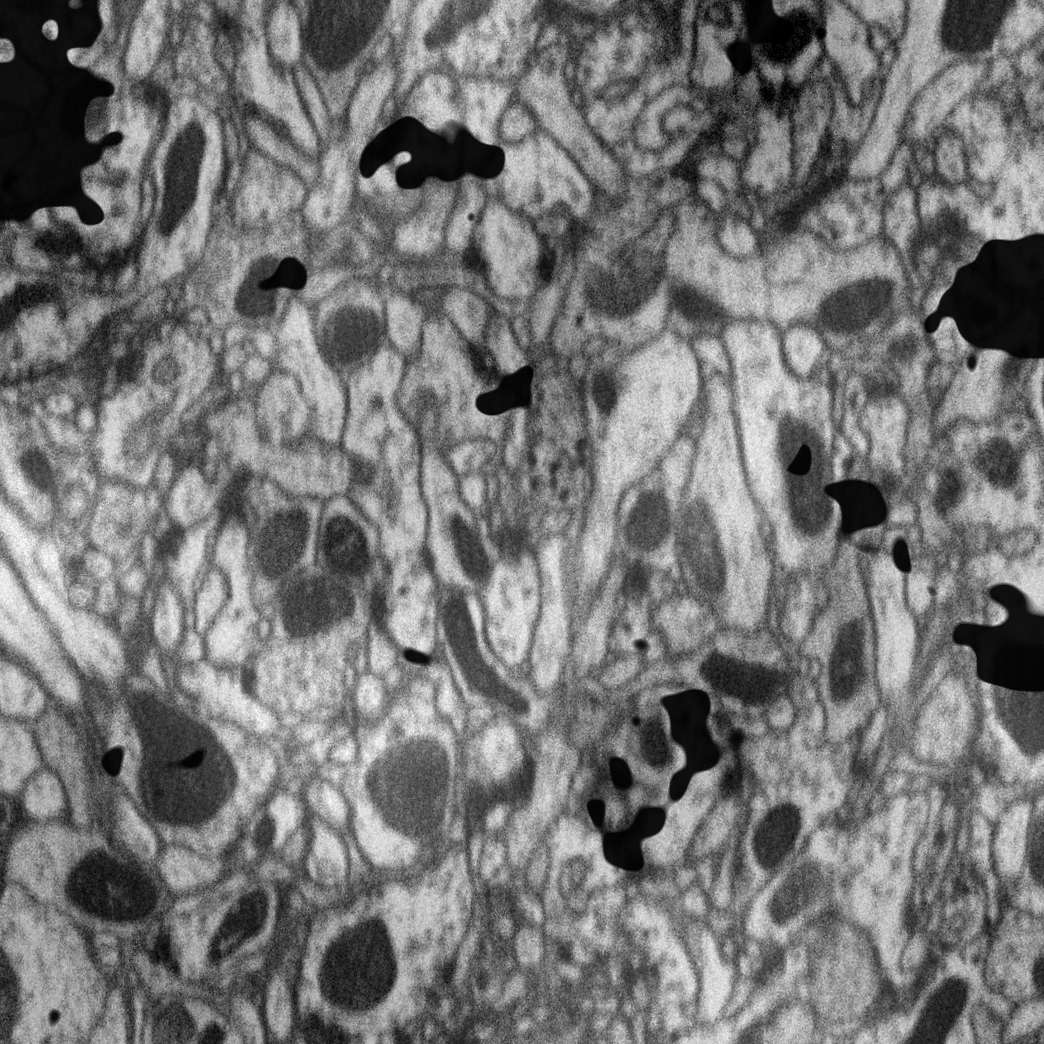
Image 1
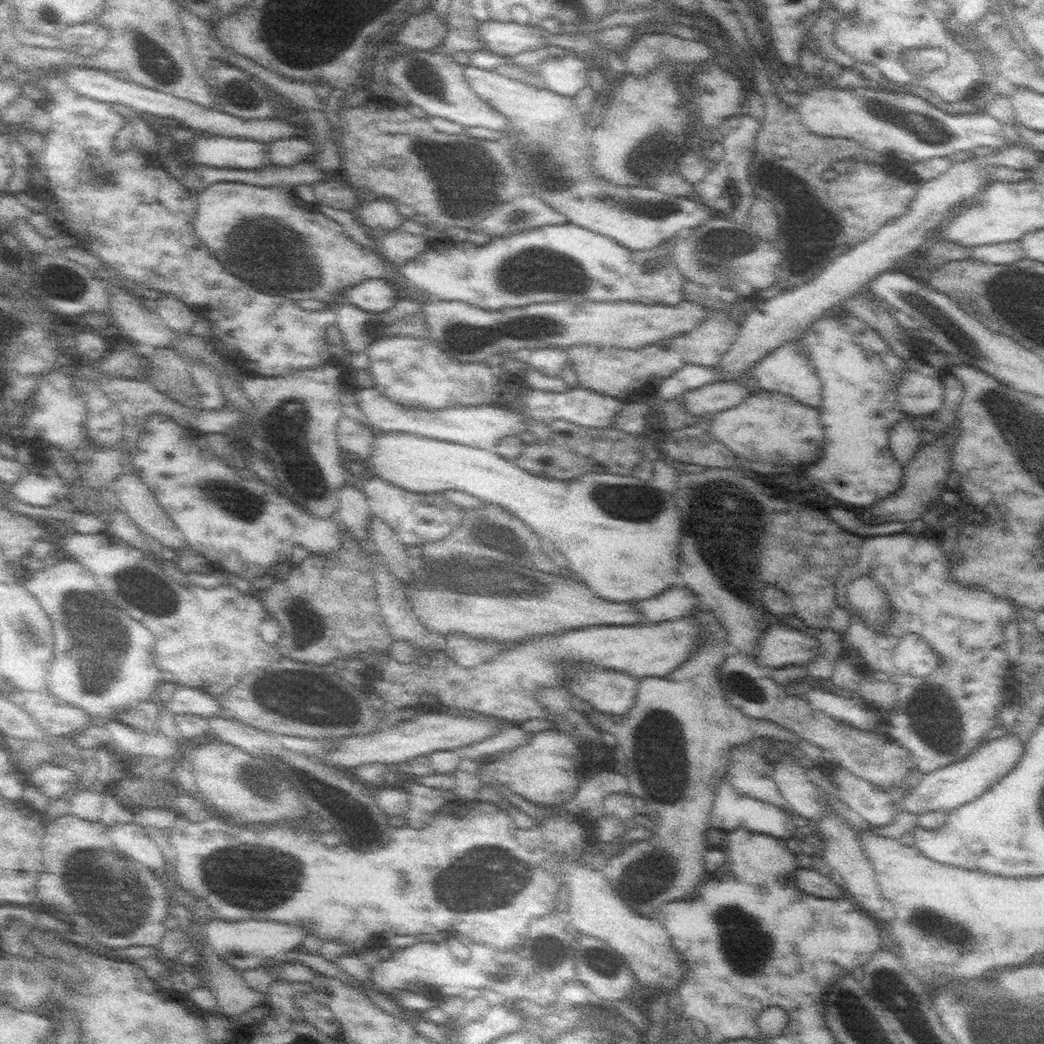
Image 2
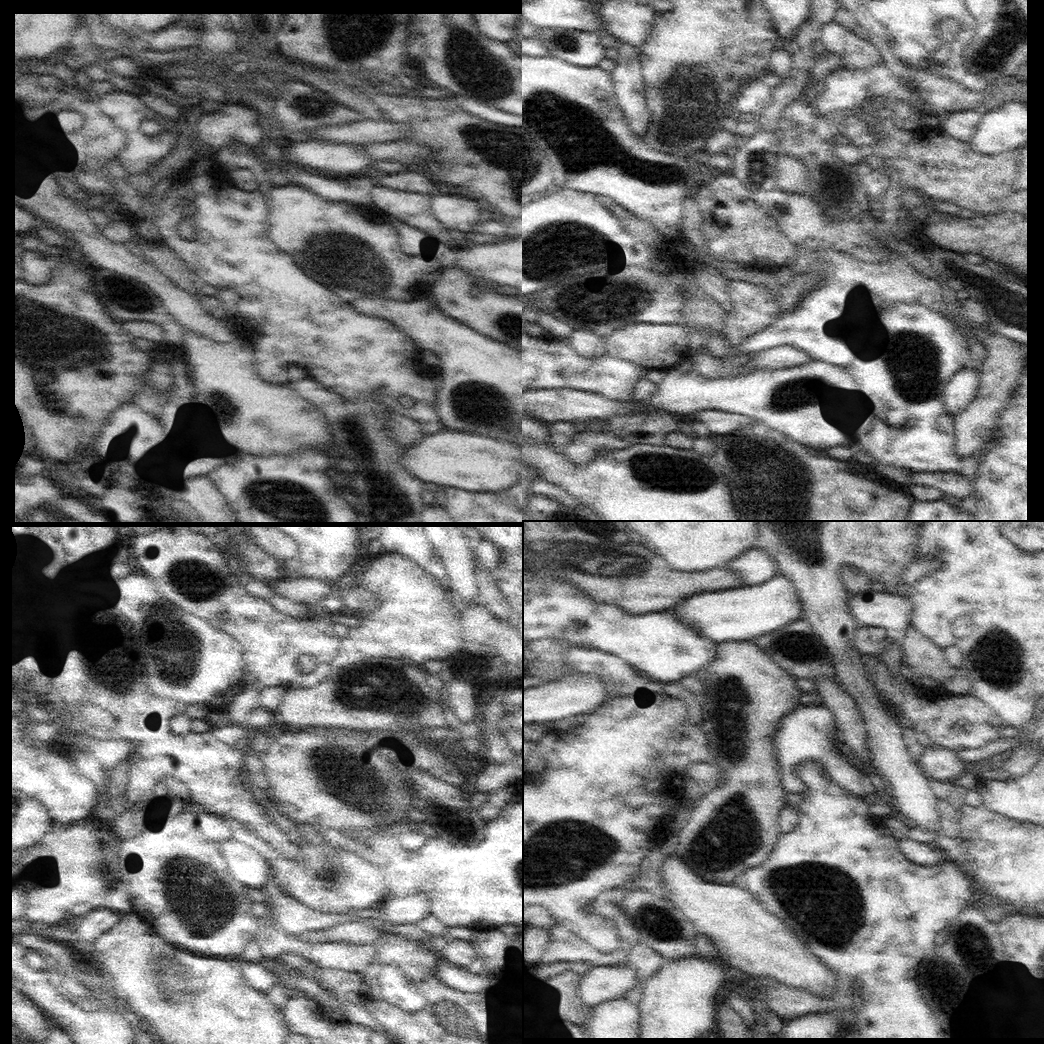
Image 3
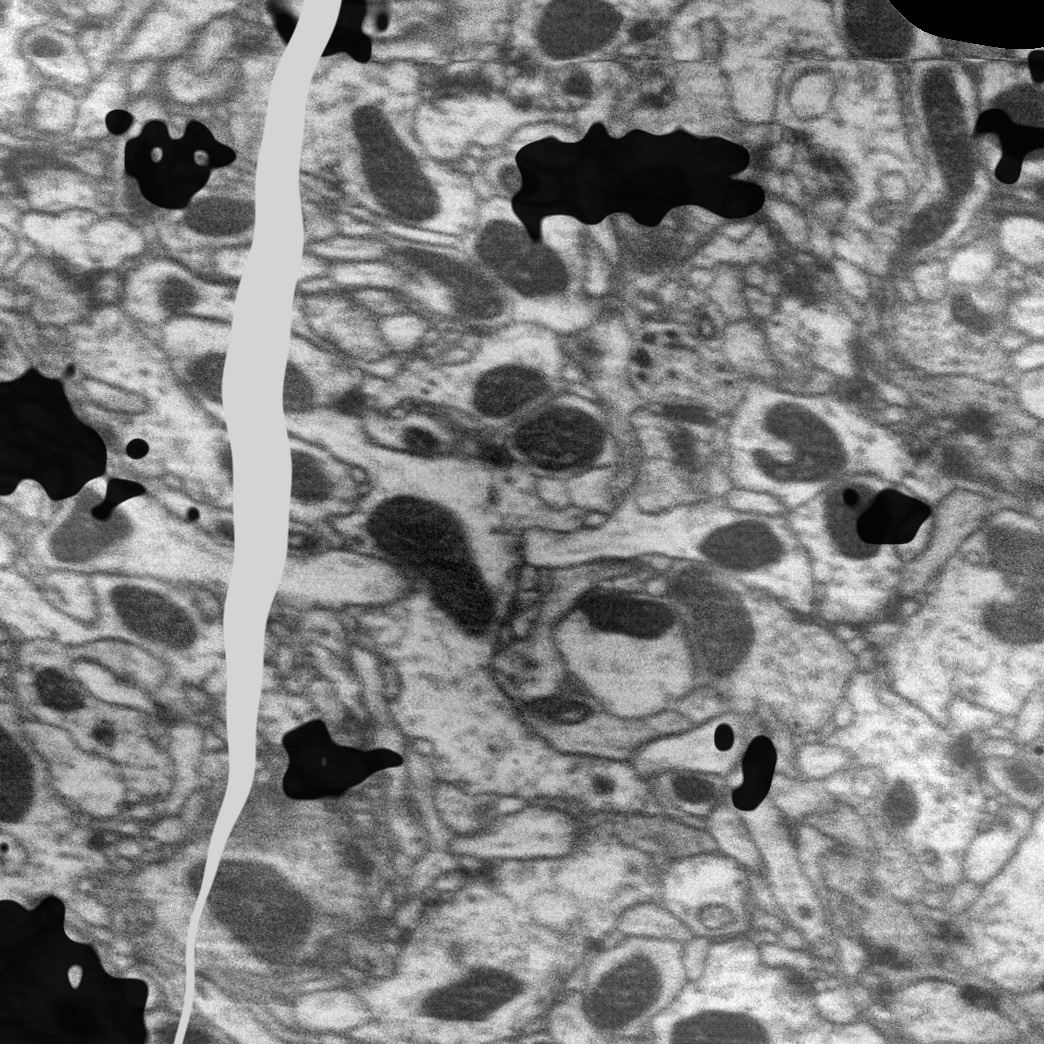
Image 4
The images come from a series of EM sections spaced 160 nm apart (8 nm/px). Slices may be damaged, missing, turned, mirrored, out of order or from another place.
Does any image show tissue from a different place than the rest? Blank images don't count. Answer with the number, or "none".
none

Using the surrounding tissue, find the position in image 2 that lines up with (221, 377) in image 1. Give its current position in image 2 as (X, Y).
(697, 128)

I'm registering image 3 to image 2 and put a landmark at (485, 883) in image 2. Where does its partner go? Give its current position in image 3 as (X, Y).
(562, 860)

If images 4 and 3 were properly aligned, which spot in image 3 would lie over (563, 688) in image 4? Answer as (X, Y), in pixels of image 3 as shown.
(634, 541)

